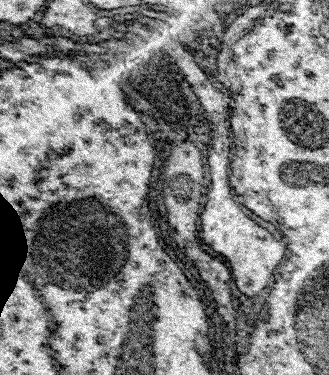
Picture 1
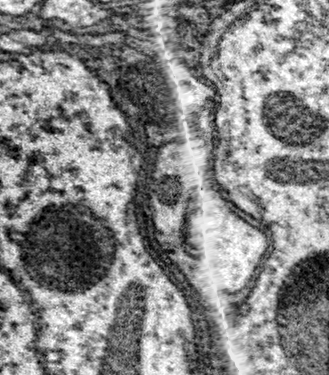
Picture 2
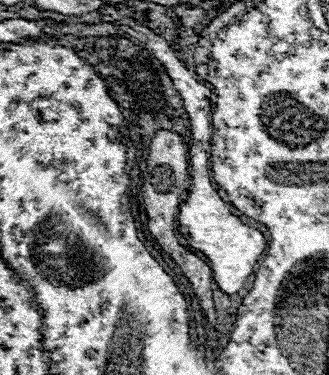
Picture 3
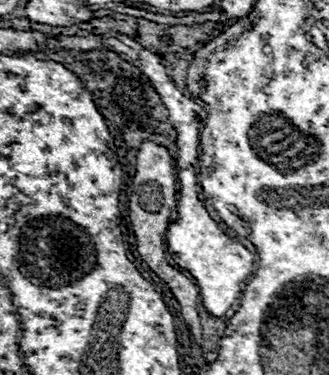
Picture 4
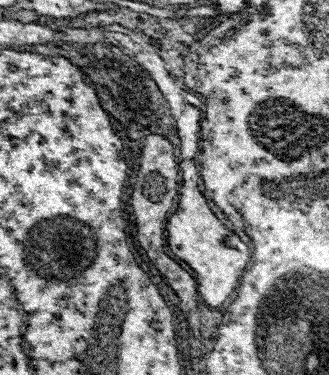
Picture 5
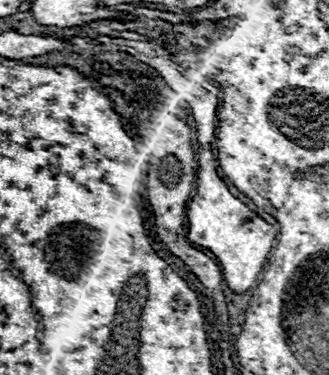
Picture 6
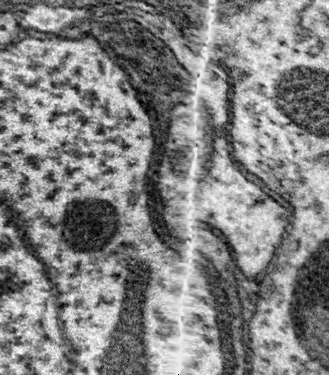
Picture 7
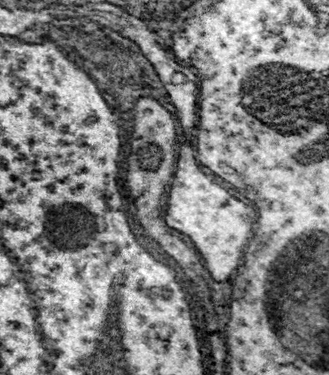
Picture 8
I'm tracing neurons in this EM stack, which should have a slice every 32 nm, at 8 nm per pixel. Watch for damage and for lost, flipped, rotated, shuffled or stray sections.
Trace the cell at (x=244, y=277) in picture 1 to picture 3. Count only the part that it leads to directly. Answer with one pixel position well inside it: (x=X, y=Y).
(x=233, y=247)

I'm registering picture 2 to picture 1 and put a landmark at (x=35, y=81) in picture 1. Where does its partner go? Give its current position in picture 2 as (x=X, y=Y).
(x=32, y=73)

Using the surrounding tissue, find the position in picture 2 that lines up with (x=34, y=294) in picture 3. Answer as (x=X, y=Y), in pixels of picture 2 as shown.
(x=31, y=294)

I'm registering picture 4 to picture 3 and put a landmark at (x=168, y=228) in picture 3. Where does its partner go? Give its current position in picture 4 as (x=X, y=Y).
(x=156, y=248)

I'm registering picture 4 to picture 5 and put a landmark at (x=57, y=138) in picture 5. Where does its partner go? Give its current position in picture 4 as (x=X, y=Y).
(x=57, y=143)

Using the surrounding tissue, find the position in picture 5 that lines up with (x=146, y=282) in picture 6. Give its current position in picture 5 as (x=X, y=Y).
(x=125, y=295)

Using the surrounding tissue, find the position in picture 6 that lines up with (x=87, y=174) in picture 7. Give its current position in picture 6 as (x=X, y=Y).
(x=71, y=199)

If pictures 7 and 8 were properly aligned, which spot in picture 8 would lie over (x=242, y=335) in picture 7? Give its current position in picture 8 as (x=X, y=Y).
(x=217, y=339)

